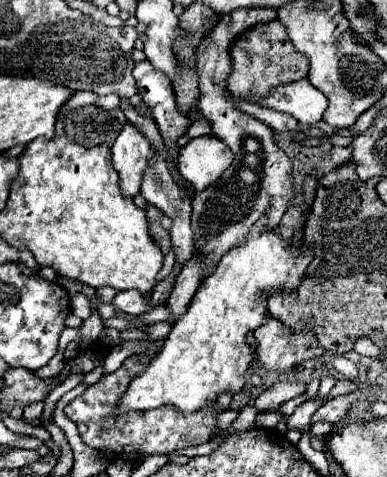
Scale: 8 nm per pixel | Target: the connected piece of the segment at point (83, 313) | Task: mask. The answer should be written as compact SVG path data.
M75 293L69 297L69 303L71 303L71 313L79 319L87 319L91 315L91 303L89 299L83 295L83 293Z

